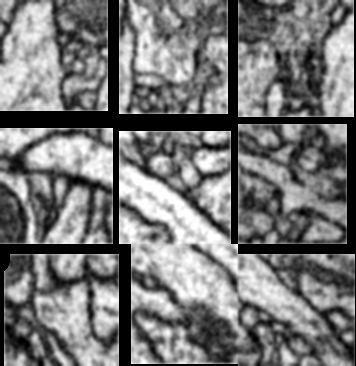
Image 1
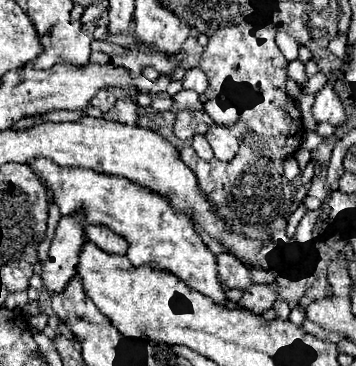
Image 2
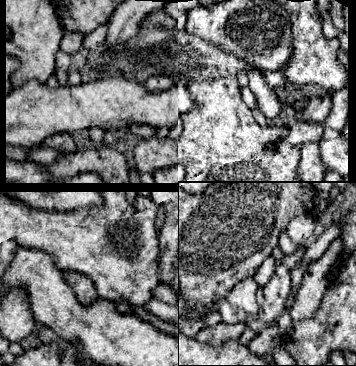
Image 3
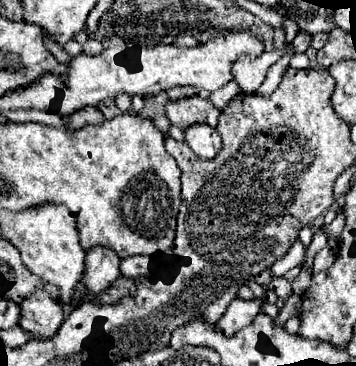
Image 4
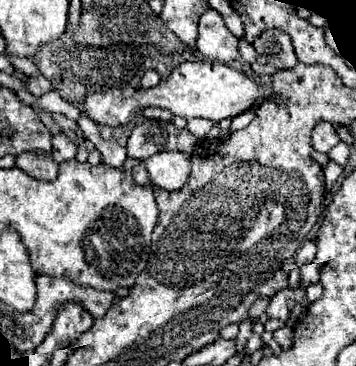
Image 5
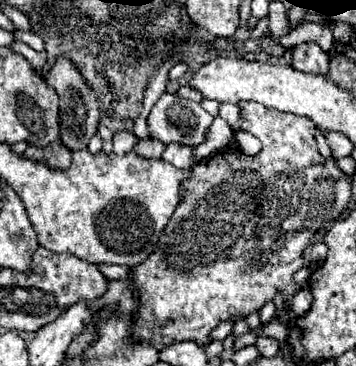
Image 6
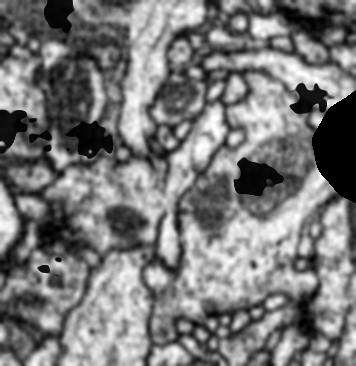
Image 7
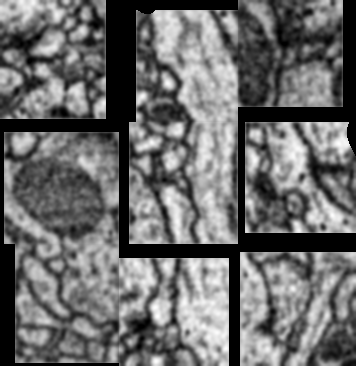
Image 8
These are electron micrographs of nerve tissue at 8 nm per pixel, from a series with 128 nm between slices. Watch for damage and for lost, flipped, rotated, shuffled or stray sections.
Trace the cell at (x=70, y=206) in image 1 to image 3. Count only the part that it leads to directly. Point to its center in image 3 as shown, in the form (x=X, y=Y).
(x=16, y=323)

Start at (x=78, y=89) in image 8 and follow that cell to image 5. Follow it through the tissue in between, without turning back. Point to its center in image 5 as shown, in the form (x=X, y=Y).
(x=200, y=128)

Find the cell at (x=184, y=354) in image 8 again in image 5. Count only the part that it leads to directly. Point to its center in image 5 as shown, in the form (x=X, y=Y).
(x=217, y=355)

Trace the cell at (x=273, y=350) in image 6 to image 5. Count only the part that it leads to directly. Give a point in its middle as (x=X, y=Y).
(x=284, y=337)

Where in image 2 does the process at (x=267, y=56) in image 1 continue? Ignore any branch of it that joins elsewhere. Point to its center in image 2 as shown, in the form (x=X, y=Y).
(x=257, y=192)

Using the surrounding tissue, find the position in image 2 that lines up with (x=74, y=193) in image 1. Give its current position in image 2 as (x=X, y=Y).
(x=91, y=171)

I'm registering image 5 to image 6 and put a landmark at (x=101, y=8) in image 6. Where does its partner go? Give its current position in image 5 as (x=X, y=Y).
(x=71, y=30)

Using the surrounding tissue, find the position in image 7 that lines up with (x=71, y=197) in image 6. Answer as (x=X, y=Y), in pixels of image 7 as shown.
(x=69, y=196)

